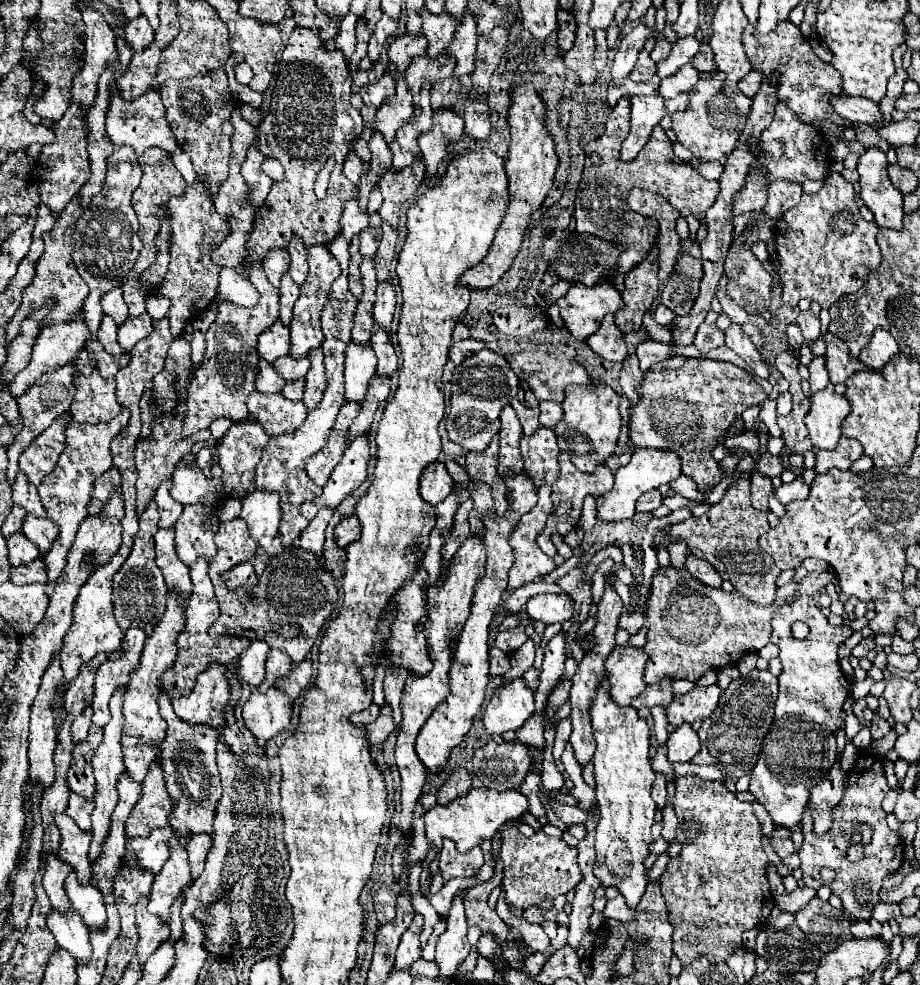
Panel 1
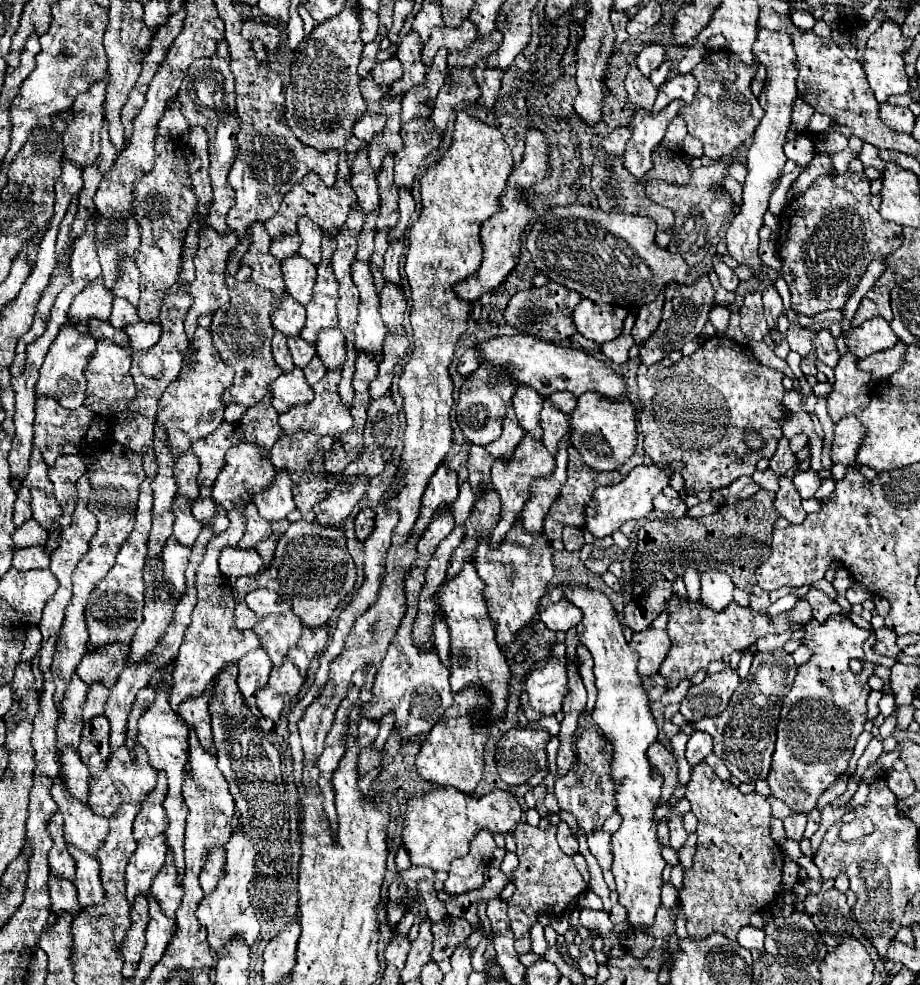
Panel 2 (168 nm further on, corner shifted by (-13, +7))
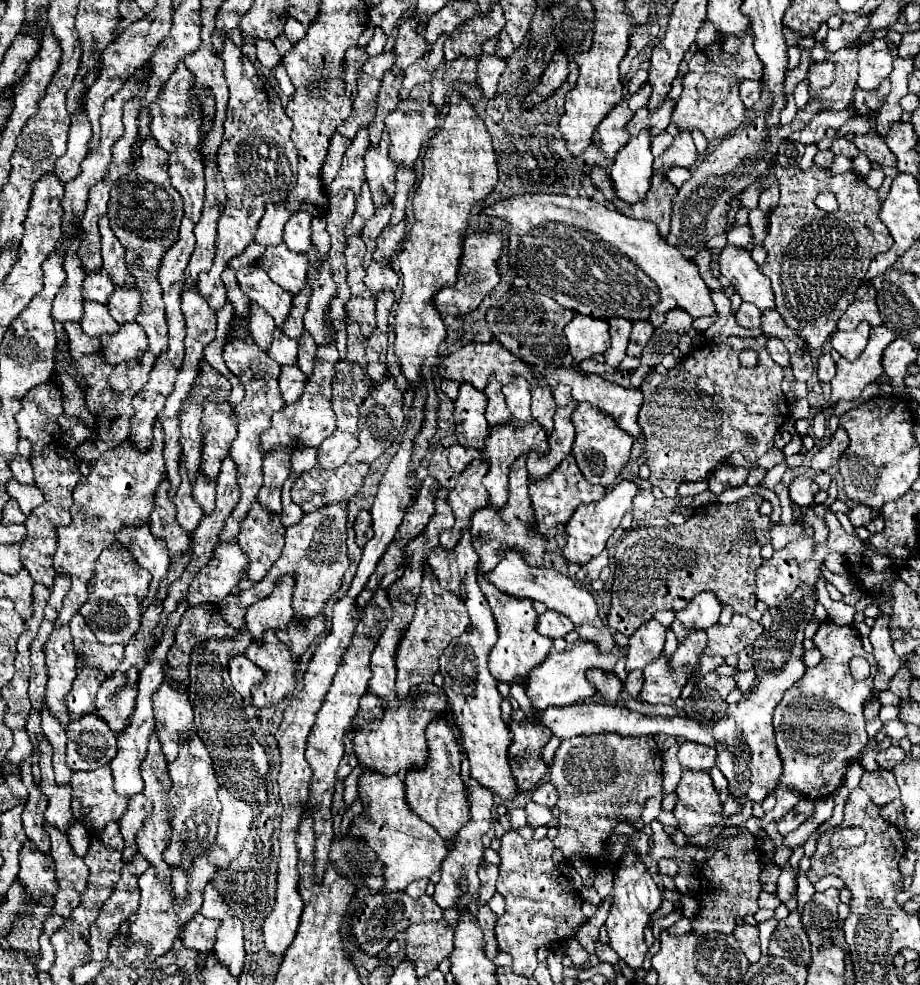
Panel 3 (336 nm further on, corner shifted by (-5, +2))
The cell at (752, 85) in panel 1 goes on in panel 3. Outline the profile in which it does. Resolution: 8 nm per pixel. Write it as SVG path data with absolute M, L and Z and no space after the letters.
M744 80L740 84L740 98L742 98L746 108L752 108L758 102L758 98L760 98L760 82Z

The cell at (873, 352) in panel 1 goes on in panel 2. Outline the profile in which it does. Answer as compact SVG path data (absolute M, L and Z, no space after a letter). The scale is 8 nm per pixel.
M872 317L864 321L862 327L850 329L846 333L848 349L860 359L884 349L892 349L892 345L896 343L898 343L896 333L892 333L890 323L882 317Z

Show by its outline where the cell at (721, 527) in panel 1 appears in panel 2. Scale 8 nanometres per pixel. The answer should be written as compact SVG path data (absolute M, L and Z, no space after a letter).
M760 489L752 497L732 505L722 505L716 513L700 519L684 515L680 519L646 521L636 535L638 547L636 555L632 557L634 597L624 607L624 625L628 625L632 631L648 629L652 621L666 609L676 575L682 575L684 567L690 565L698 571L706 571L708 567L726 571L734 585L748 593L750 607L758 613L766 613L770 607L770 597L768 591L760 589L757 584L755 571L771 553L774 521L778 519L778 511L774 509L772 501L774 493Z

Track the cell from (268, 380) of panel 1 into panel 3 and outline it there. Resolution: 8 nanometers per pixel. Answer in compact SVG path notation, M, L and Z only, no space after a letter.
M252 304L252 312L250 312L250 334L254 336L254 342L262 348L268 350L270 342L272 342L272 332L276 328L276 324L272 322L270 314L264 314L264 310L260 310L260 306Z

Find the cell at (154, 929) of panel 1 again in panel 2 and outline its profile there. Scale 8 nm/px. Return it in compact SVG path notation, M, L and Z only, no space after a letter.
M170 851L166 857L166 863L164 863L164 869L160 869L160 873L154 877L154 881L150 885L150 895L156 899L160 909L164 909L164 913L168 913L168 917L176 915L176 909L180 905L180 897L184 895L184 891L180 889L180 883L176 879L174 857Z

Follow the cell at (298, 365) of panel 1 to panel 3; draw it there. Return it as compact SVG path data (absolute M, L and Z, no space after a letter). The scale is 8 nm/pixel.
M276 328L272 346L268 348L268 356L280 366L284 366L284 364L296 364L298 360L296 354L298 354L298 342L288 338L280 328Z

